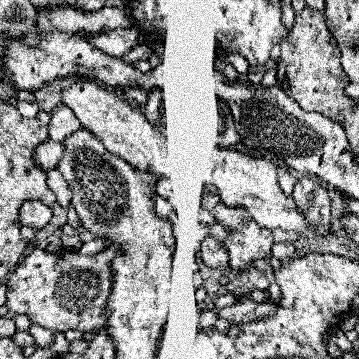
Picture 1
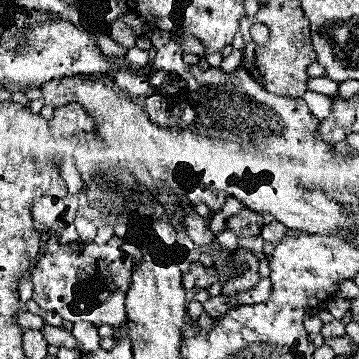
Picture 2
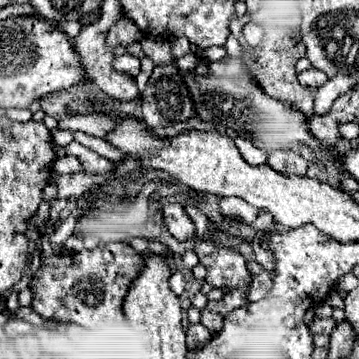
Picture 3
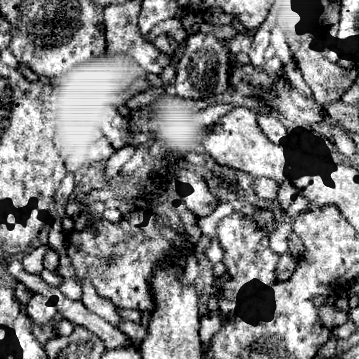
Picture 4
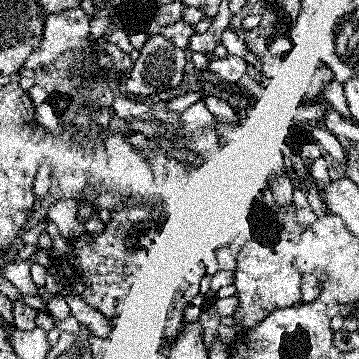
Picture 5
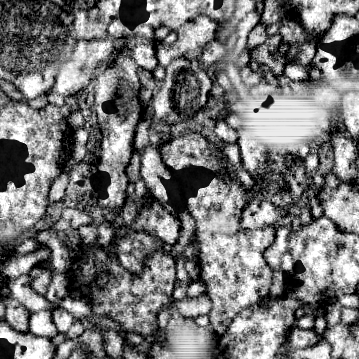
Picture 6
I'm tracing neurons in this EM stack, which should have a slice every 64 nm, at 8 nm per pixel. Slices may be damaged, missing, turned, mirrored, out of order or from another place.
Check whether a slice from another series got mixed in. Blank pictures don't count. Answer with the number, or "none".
none

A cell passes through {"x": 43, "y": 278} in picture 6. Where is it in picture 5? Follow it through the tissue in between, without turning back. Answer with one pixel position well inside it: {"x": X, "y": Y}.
{"x": 38, "y": 273}

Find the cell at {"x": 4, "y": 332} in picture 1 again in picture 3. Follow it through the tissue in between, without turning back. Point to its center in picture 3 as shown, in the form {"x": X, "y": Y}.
{"x": 13, "y": 329}

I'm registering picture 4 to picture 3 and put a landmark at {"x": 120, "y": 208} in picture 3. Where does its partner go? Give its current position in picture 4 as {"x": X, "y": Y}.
{"x": 144, "y": 182}

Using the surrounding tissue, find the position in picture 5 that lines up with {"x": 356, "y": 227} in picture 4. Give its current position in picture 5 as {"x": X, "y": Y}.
{"x": 357, "y": 241}

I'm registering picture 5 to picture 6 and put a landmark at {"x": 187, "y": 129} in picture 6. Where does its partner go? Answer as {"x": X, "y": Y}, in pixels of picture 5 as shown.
{"x": 159, "y": 105}

